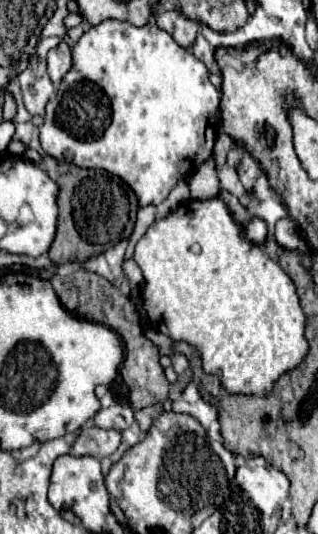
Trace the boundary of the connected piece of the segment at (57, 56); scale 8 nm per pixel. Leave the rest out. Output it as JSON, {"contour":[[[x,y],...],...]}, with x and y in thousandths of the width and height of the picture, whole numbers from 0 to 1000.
{"contour":[[[195,77],[151,99],[151,140],[182,159],[195,144],[226,129],[226,92]]]}

